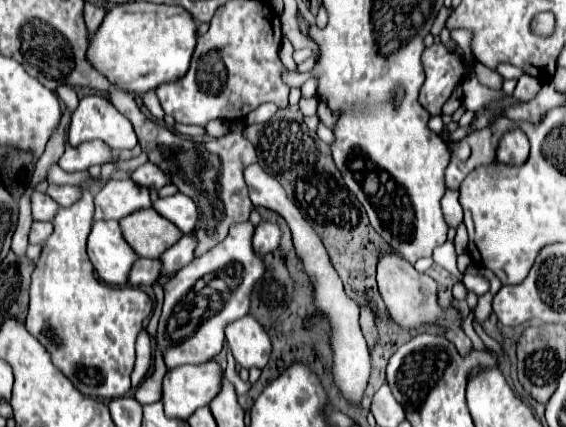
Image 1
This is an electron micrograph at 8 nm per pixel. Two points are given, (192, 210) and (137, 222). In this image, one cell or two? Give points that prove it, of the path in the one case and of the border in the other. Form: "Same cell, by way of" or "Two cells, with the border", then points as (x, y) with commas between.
Two cells, with the border (152, 206), (160, 215), (172, 221), (185, 234)

